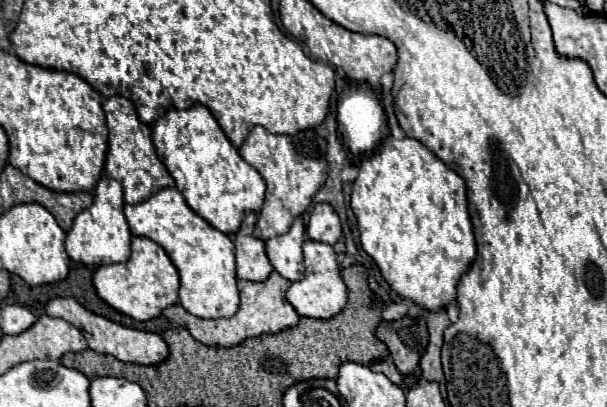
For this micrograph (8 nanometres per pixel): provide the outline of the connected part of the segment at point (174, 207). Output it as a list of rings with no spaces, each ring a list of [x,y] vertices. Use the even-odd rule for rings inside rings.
[[[176,187],[160,189],[142,203],[124,207],[132,235],[148,237],[164,247],[180,275],[180,305],[202,319],[232,317],[238,311],[238,287],[234,271],[234,243],[196,215]]]

